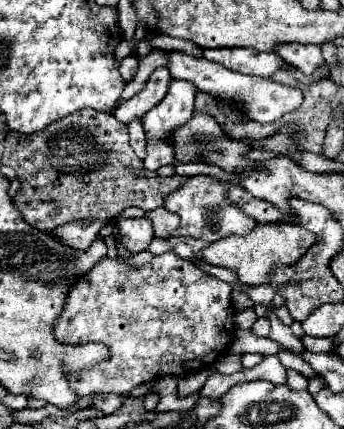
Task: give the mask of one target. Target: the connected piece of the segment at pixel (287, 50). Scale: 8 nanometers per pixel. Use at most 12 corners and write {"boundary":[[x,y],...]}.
{"boundary":[[276,44],[288,64],[314,72],[324,64],[318,44]]}

